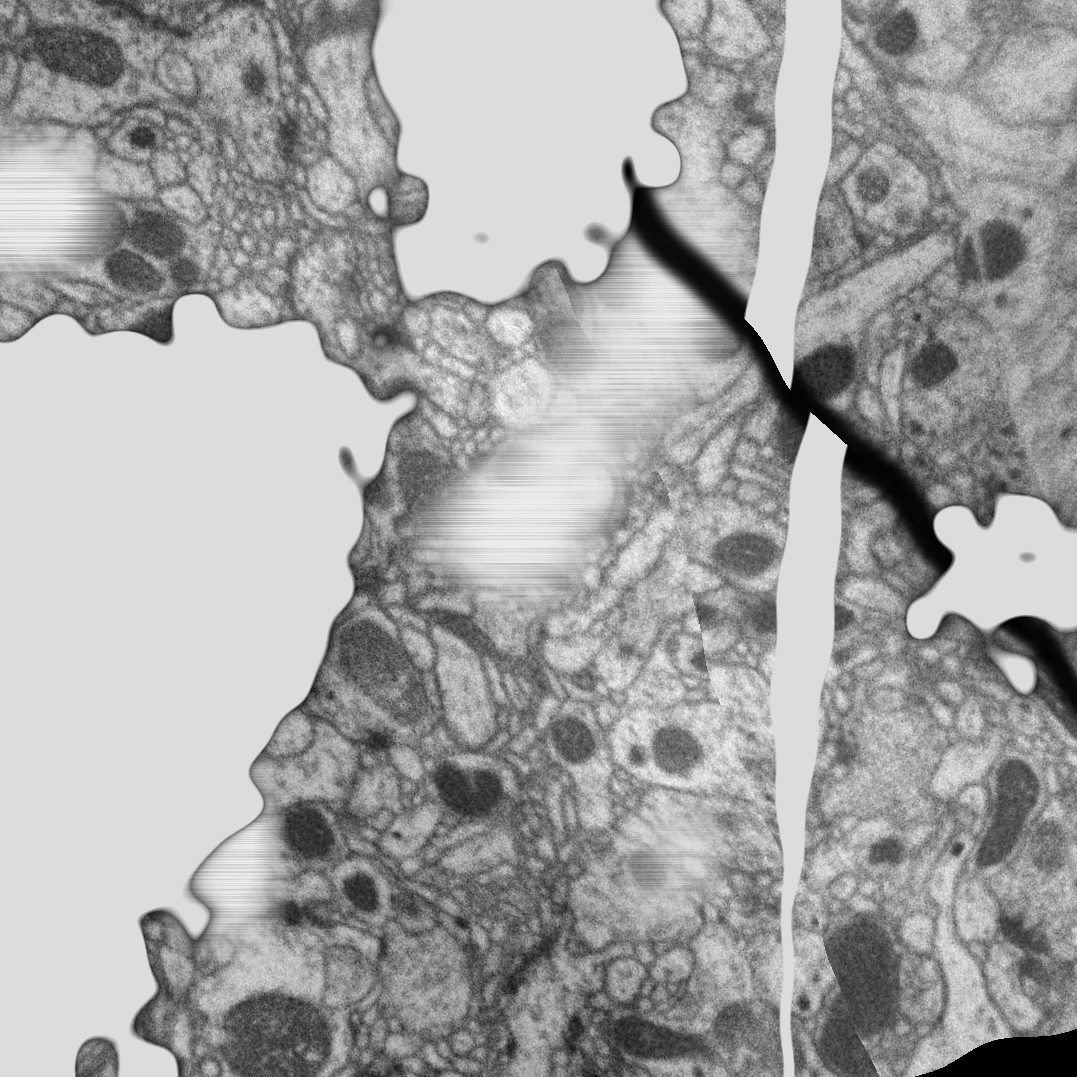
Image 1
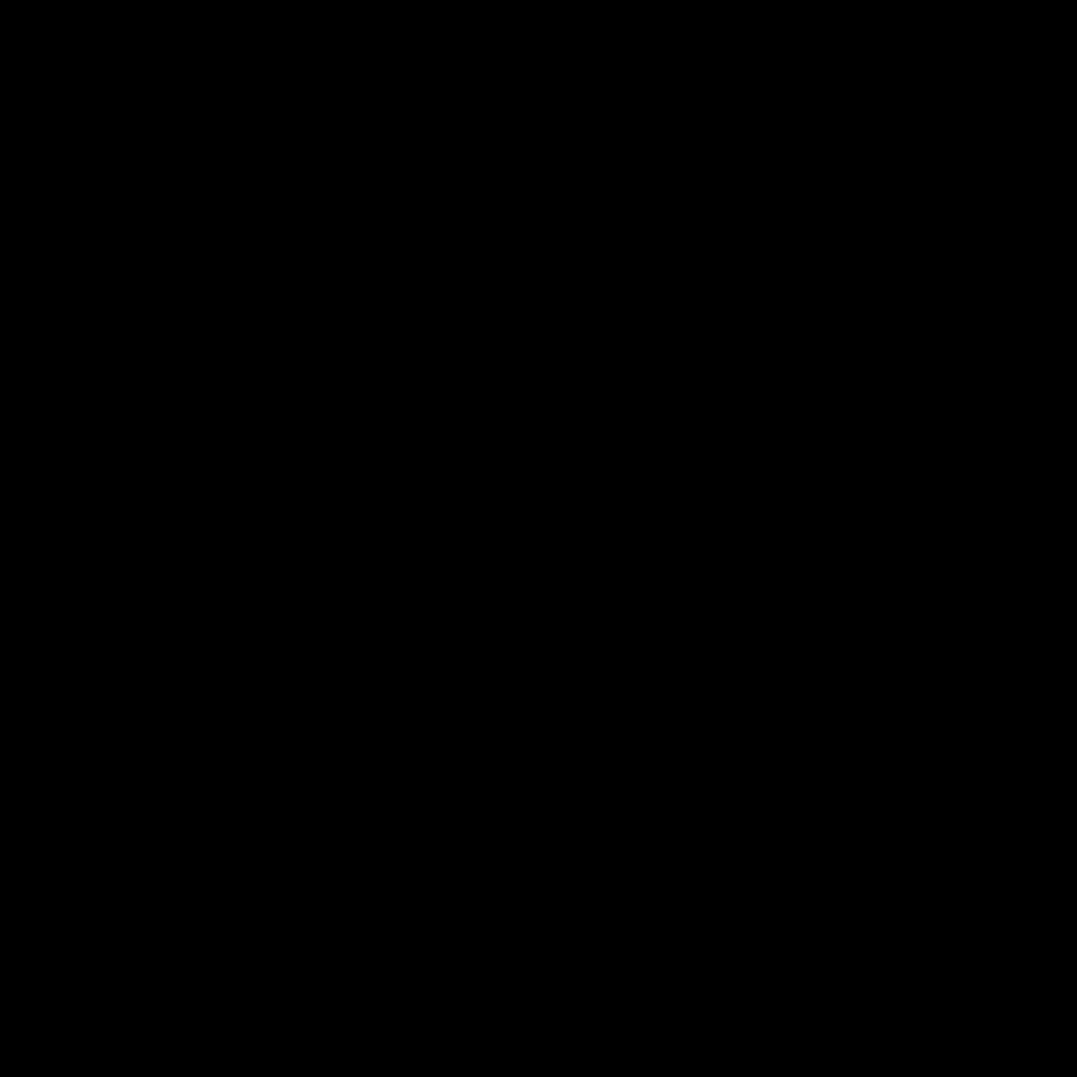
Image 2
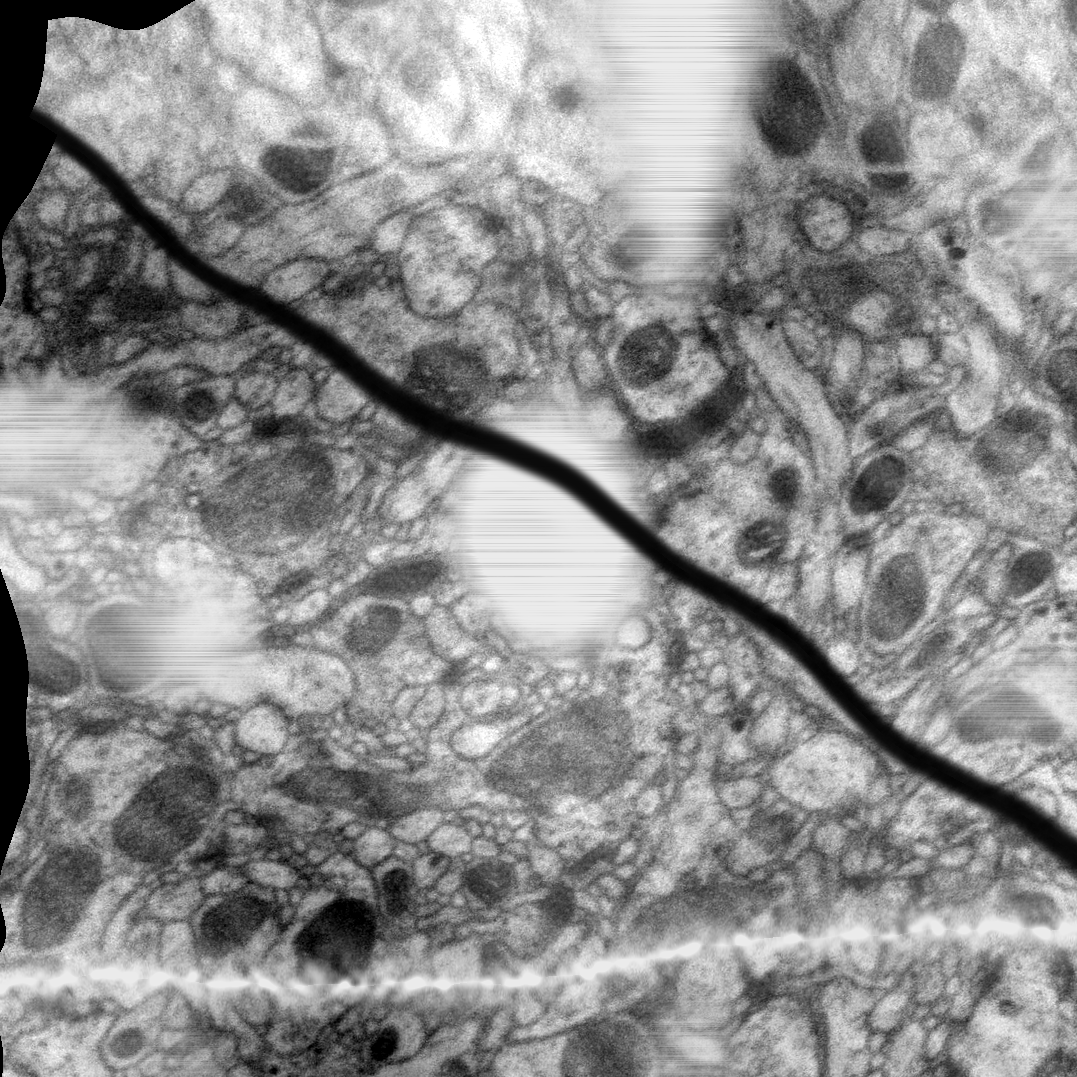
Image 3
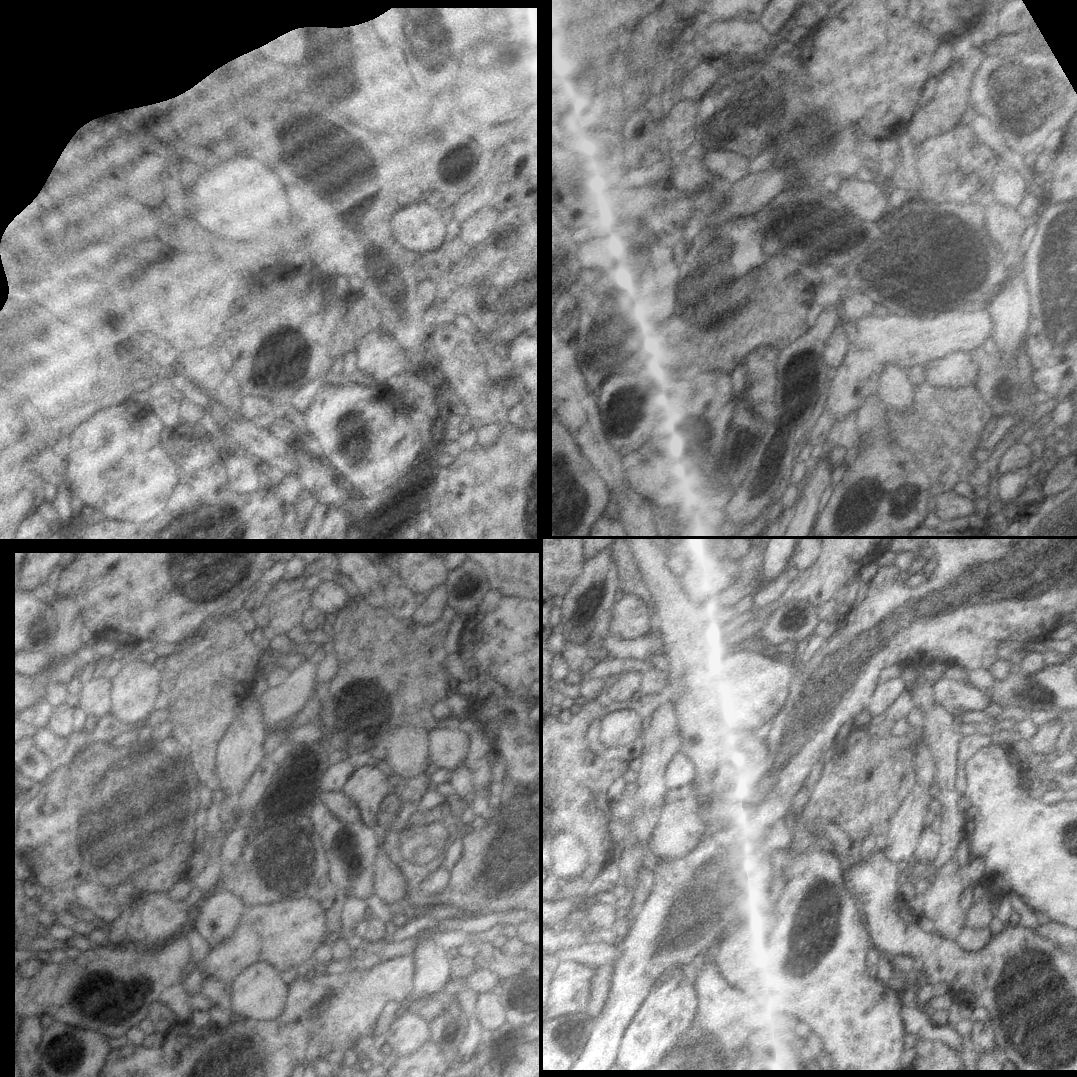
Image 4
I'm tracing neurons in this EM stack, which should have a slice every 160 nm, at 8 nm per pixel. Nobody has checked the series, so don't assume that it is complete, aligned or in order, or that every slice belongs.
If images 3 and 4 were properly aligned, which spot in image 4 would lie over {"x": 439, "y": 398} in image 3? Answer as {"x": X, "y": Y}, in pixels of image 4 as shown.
{"x": 214, "y": 566}

